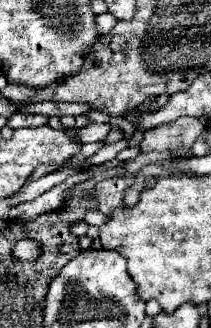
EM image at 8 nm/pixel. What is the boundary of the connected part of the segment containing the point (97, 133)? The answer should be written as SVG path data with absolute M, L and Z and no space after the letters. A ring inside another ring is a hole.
M91 123L76 130L75 140L81 142L82 145L101 141L108 135L111 129L112 126L107 123Z

